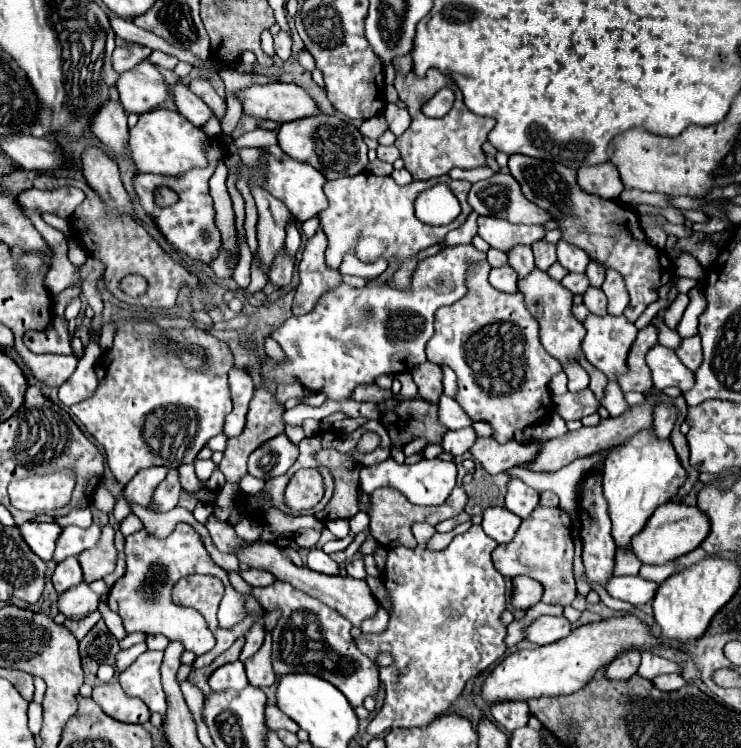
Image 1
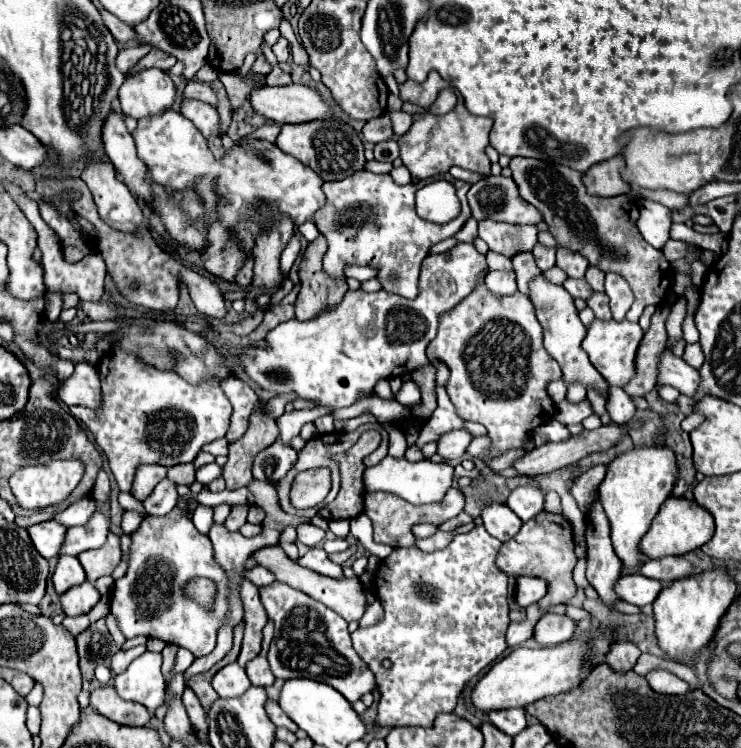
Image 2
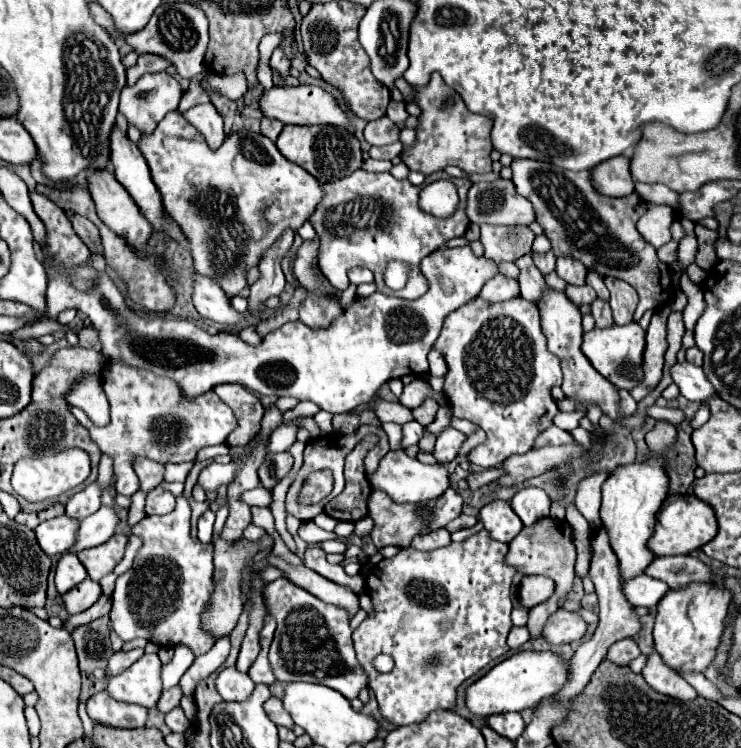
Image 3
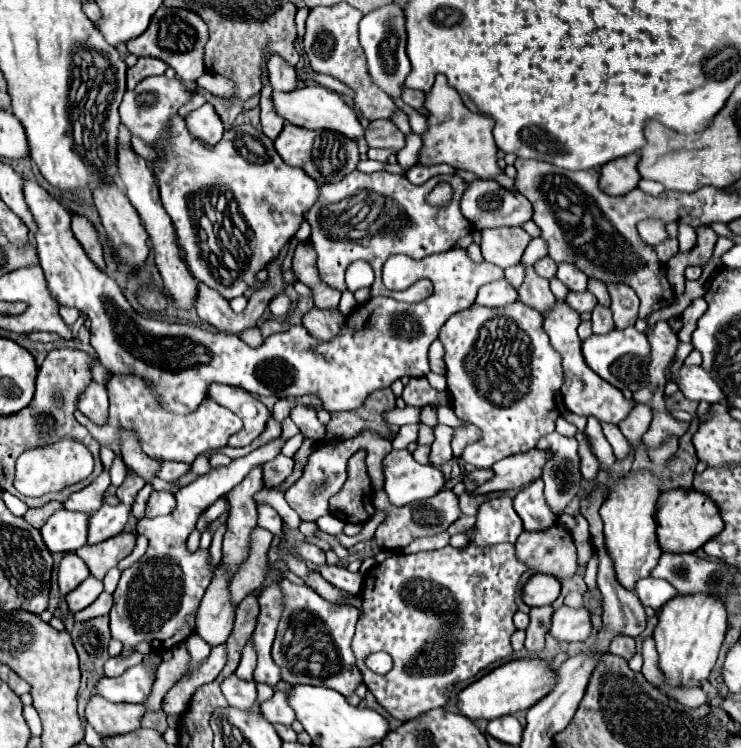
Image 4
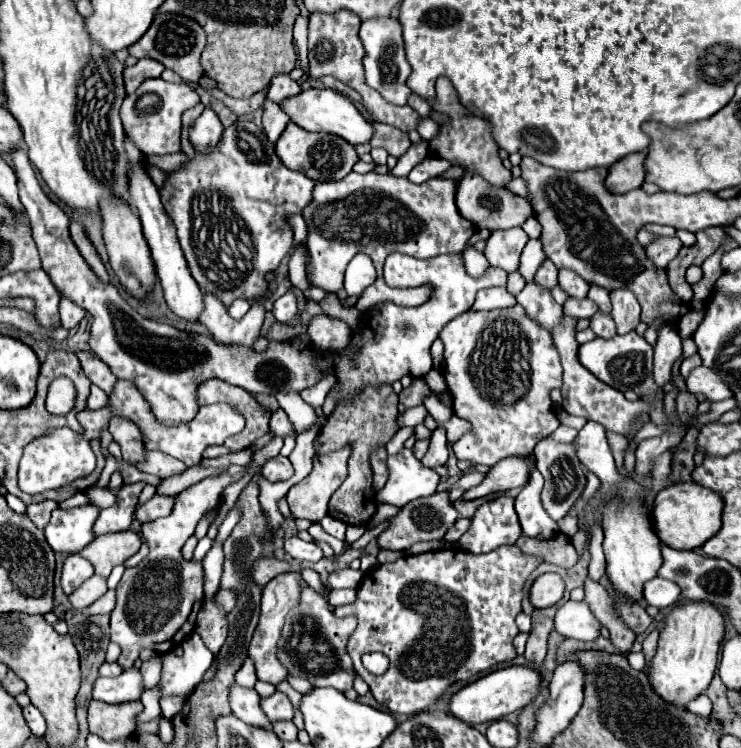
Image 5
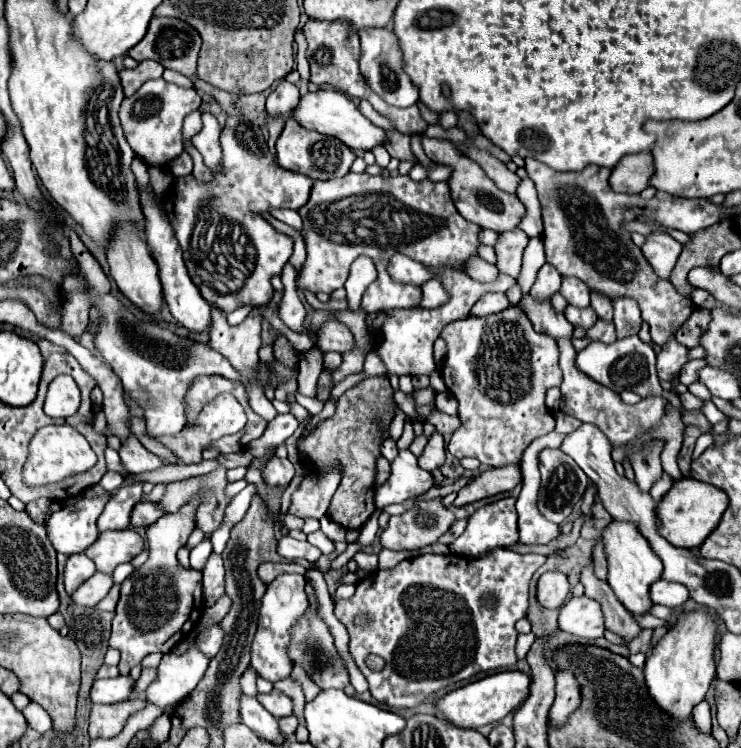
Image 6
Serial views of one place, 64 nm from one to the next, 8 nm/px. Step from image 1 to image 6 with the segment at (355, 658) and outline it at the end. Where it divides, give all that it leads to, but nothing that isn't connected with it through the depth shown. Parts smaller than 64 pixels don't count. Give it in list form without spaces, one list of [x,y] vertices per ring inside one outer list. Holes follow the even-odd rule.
[[[318,604],[314,606],[314,616],[312,618],[302,616],[298,620],[298,624],[292,628],[292,644],[288,646],[288,652],[290,652],[290,658],[294,662],[300,662],[306,668],[306,672],[312,676],[312,680],[322,690],[330,690],[330,688],[342,690],[350,684],[348,672],[342,664],[342,658],[338,656],[338,652],[334,648],[334,638],[332,638],[328,626],[324,624],[324,620],[318,616]]]

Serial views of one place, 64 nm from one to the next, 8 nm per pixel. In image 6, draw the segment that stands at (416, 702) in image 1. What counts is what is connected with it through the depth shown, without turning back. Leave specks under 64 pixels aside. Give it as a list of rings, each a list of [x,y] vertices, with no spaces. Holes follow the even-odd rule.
[[[496,548],[492,550],[486,558],[460,558],[460,556],[454,556],[454,554],[448,554],[448,556],[432,556],[432,554],[426,554],[426,556],[418,556],[418,558],[412,558],[412,560],[402,560],[400,564],[396,564],[394,568],[390,570],[378,570],[378,574],[374,574],[374,582],[372,582],[372,574],[362,578],[360,584],[356,584],[356,592],[352,598],[348,600],[336,600],[336,618],[348,628],[348,634],[350,634],[350,654],[352,658],[356,660],[358,668],[362,670],[362,674],[366,676],[368,684],[370,684],[370,694],[382,702],[382,704],[388,704],[392,708],[412,708],[416,704],[420,704],[420,700],[428,698],[430,694],[434,694],[436,690],[452,684],[452,682],[460,682],[460,680],[466,680],[478,672],[486,672],[486,670],[498,670],[498,668],[510,668],[518,662],[516,654],[514,654],[514,644],[516,644],[516,636],[518,632],[514,630],[514,624],[520,620],[520,618],[526,618],[528,616],[528,588],[530,588],[530,578],[532,574],[538,570],[538,566],[542,566],[546,560],[546,556],[540,556],[540,554],[518,554],[518,552],[512,552],[512,550],[506,550],[506,548]],[[494,588],[496,592],[496,598],[498,598],[498,606],[494,610],[486,608],[482,604],[482,596],[484,592],[490,592]],[[356,614],[368,614],[372,618],[372,624],[366,626],[366,628],[358,628],[354,626],[354,616]],[[370,654],[376,654],[380,658],[384,658],[386,662],[386,668],[382,670],[372,670],[368,664],[366,664],[366,658]]]

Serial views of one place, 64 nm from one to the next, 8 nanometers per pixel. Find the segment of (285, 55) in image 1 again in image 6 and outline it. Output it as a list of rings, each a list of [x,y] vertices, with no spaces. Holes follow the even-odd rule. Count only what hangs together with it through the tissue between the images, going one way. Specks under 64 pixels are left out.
[[[282,80],[278,84],[278,88],[268,96],[266,100],[266,110],[270,118],[290,118],[296,104],[300,102],[300,94],[298,88],[286,80]]]

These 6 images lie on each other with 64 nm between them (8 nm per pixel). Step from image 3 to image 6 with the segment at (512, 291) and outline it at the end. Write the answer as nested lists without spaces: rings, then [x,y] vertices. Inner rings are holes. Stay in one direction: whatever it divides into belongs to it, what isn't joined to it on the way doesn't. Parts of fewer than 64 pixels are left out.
[[[484,294],[472,308],[472,316],[490,316],[490,314],[496,314],[496,312],[502,312],[506,310],[510,304],[508,304],[508,298],[506,294]]]

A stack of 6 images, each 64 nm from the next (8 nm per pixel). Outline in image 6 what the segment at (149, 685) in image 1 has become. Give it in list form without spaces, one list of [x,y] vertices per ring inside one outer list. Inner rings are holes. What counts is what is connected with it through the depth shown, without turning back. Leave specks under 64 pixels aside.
[[[130,676],[94,680],[90,690],[90,704],[116,704],[130,696],[134,680]]]

